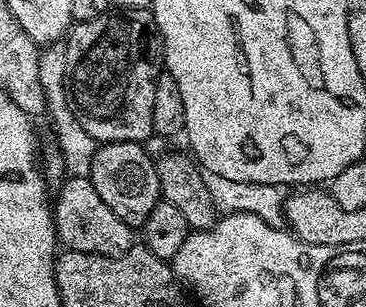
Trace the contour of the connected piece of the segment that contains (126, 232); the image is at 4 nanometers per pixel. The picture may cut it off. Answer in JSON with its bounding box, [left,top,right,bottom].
[53,178,133,255]

